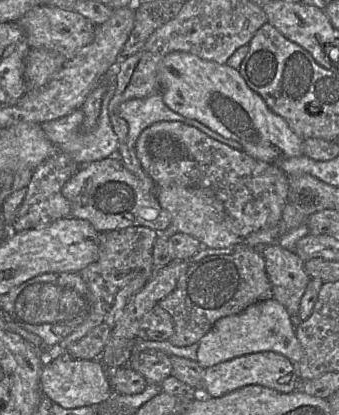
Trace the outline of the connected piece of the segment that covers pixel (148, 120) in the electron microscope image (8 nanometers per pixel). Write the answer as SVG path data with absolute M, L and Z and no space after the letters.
M161 93L147 98L130 99L118 106L118 115L128 125L128 141L135 145L140 133L161 121L177 121L196 127L198 121L186 118L168 108Z

